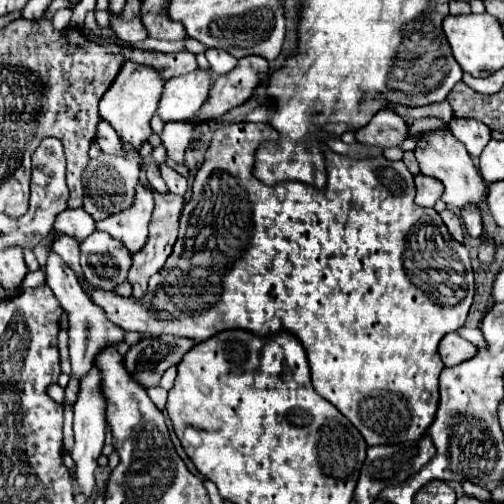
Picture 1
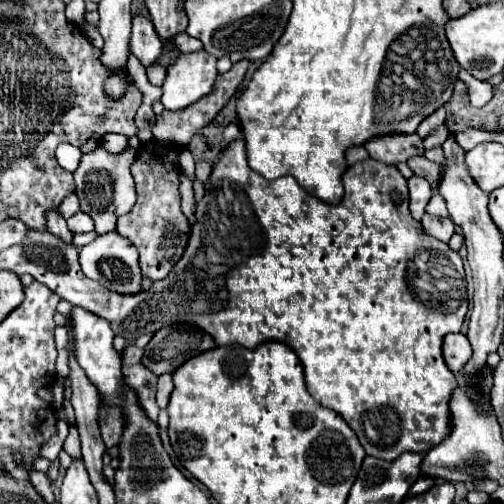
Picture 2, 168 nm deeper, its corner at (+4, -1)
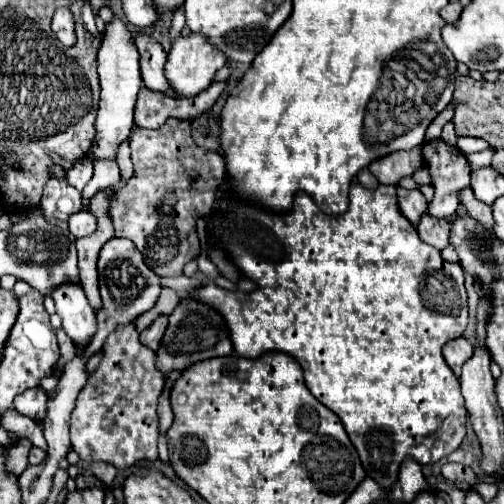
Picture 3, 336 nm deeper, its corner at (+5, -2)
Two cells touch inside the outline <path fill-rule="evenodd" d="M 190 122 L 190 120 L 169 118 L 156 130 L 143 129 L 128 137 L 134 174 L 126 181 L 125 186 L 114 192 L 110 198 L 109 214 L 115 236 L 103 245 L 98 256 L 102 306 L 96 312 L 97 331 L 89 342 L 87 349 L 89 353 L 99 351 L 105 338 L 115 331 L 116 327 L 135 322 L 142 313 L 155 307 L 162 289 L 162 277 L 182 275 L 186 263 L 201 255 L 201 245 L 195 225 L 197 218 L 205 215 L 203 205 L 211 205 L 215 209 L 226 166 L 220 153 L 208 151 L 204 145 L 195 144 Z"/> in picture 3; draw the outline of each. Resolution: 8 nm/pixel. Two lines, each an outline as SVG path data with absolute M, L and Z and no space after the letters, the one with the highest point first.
M169 118L156 130L143 129L132 133L128 138L134 174L126 181L124 187L114 192L109 203L115 236L131 240L143 255L146 265L161 278L182 275L186 263L201 255L201 245L195 231L197 218L205 215L203 205L211 205L215 209L220 195L219 188L224 181L226 166L222 155L208 151L204 145L195 144L190 122Z
M114 236L103 245L97 268L102 306L96 312L97 331L89 342L89 353L99 351L116 327L135 322L142 313L155 307L162 289L161 276L146 265L143 255L126 238Z

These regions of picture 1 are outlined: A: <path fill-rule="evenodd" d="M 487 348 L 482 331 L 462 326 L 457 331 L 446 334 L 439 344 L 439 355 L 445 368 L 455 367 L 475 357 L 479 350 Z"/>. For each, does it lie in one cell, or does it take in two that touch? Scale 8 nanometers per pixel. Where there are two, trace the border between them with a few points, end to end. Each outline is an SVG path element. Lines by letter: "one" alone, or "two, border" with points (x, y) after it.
A: two, border (456, 332), (468, 340), (479, 349)

